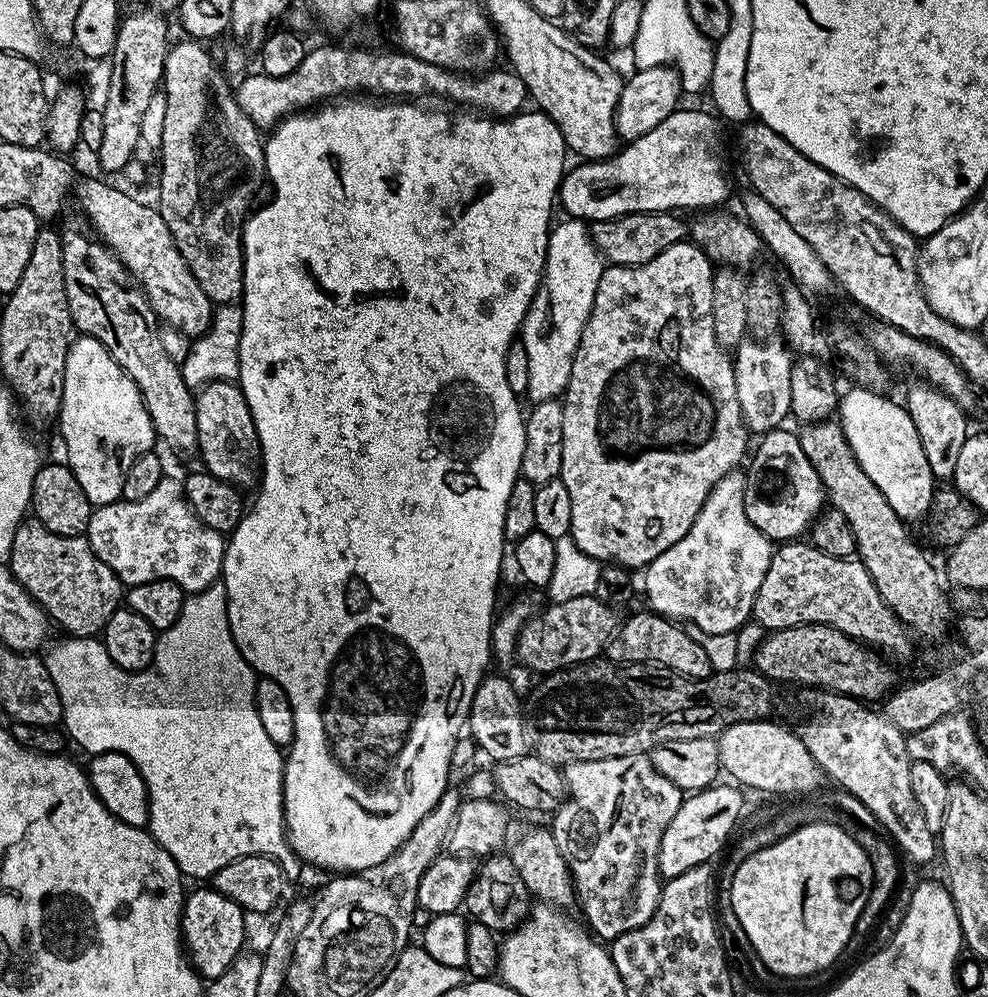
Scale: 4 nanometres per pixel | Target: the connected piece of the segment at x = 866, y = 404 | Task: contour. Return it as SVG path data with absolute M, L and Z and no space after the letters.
M852 386L848 393L841 395L838 400L838 423L846 434L846 442L850 444L850 450L854 452L854 458L858 458L858 466L866 470L870 482L886 494L886 502L894 506L894 510L905 522L913 522L920 515L931 509L934 499L934 477L930 470L930 464L926 462L926 453L922 451L922 442L918 442L918 430L914 422L910 422L910 414L903 403L895 404L892 400L880 396L879 391L871 388Z

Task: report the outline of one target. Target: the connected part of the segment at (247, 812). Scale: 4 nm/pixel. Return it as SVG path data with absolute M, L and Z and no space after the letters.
M217 582L209 586L206 590L189 595L185 599L182 606L182 614L178 618L178 622L174 622L172 628L163 629L159 633L156 641L156 653L152 659L152 667L144 668L141 672L127 672L118 667L114 661L110 658L110 654L106 654L106 646L103 639L95 636L74 636L71 638L63 638L48 653L43 653L42 659L46 670L50 670L50 678L54 678L54 686L58 686L58 698L62 698L62 706L64 707L64 719L62 721L62 728L69 737L72 736L81 744L82 747L88 751L88 754L95 754L99 752L121 752L126 758L132 759L134 766L141 772L142 778L145 780L146 790L148 791L148 823L146 825L147 831L151 836L156 839L162 846L162 850L166 850L170 854L170 858L174 858L174 862L178 866L180 875L185 878L191 878L193 876L196 882L207 881L218 870L222 870L222 866L226 866L230 862L234 862L234 858L242 858L243 856L249 856L250 854L262 854L263 856L269 856L274 858L278 862L278 866L282 870L285 881L292 882L300 876L300 868L302 869L302 861L299 856L296 855L295 850L290 846L288 841L288 834L284 830L284 761L286 759L285 753L274 742L270 742L270 738L266 734L266 730L262 727L262 718L258 718L258 710L256 709L256 681L258 679L257 673L253 672L252 665L246 662L246 658L238 650L238 646L234 642L232 637L232 631L230 630L230 622L228 621L228 595L224 589L223 583Z

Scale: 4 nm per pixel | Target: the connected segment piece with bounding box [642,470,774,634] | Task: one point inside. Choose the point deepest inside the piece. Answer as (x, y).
(711, 577)

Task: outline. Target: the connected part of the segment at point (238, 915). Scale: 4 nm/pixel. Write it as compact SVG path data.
M196 886L193 892L191 889L185 895L184 909L180 915L182 944L192 967L205 981L218 979L241 955L245 947L244 919L246 913L238 906L238 902L226 898L226 894L218 894L214 887Z

